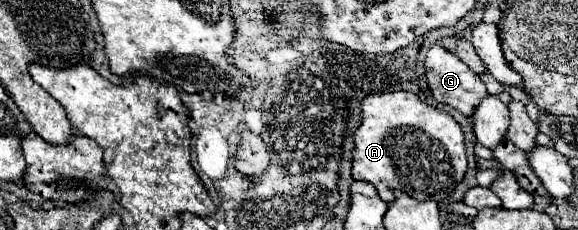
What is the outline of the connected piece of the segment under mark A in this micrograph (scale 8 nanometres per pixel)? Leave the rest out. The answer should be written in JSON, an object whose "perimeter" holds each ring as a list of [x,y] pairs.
{"perimeter":[[[410,91],[368,95],[360,107],[360,127],[354,133],[352,177],[376,187],[382,201],[390,203],[394,191],[404,191],[418,201],[444,201],[466,173],[464,133],[452,115],[424,103]]]}

